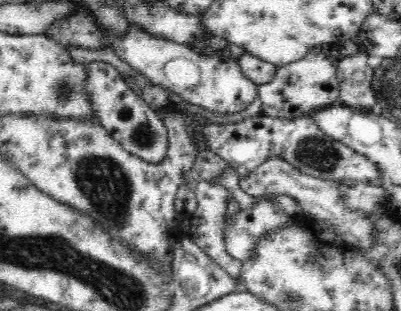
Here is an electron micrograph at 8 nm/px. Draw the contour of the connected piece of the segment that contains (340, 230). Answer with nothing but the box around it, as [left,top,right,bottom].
[240,157,374,248]

